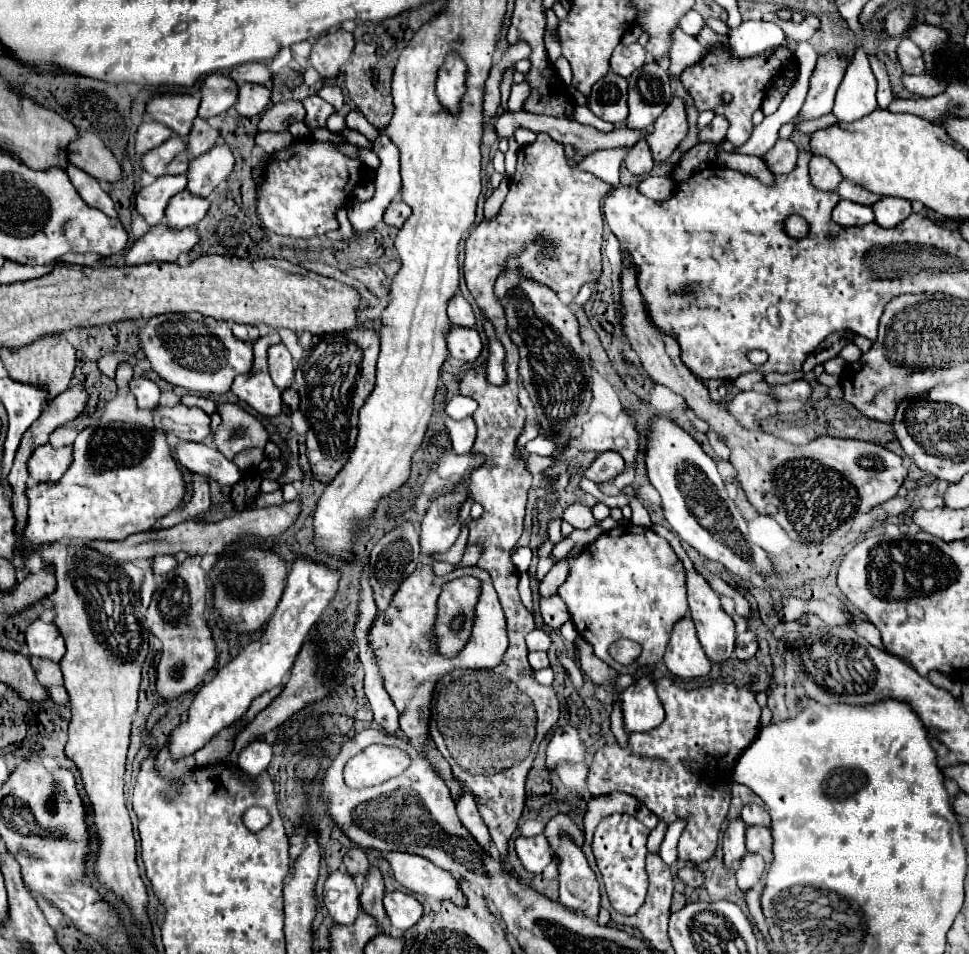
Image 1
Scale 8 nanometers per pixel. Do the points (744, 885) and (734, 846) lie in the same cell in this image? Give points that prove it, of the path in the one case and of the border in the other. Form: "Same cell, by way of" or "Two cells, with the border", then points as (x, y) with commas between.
Two cells, with the border (734, 871), (738, 867), (738, 864), (742, 862), (743, 857), (745, 857), (745, 855), (747, 855), (748, 852)

